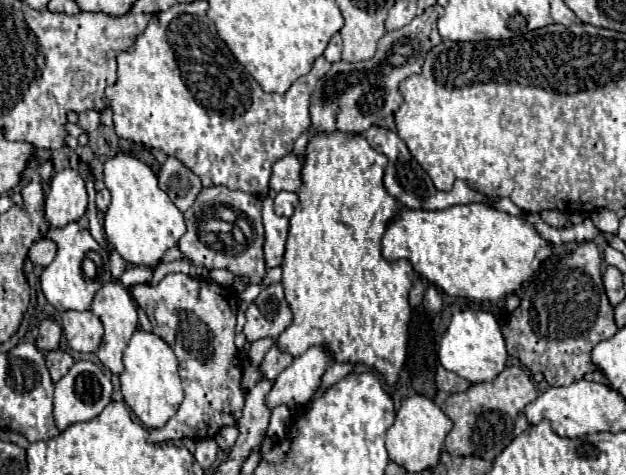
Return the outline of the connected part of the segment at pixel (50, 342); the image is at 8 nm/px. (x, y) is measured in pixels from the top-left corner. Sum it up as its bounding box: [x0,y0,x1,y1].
[36,317,62,351]

